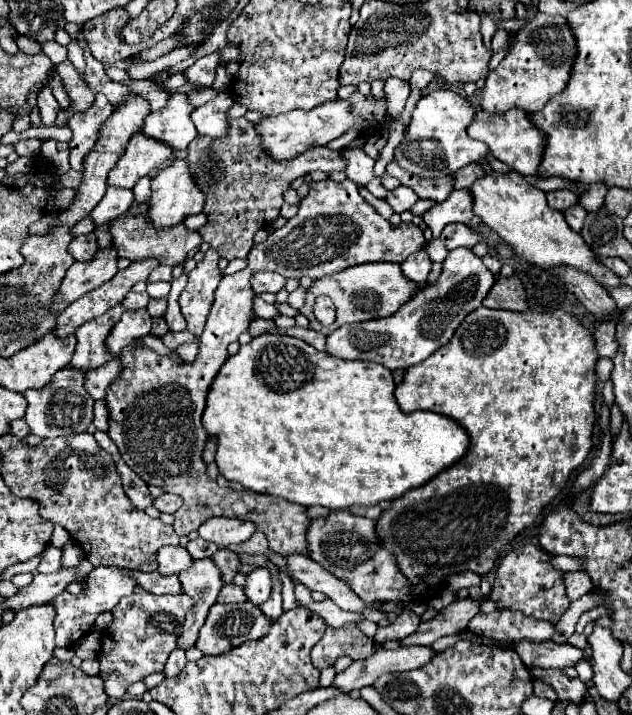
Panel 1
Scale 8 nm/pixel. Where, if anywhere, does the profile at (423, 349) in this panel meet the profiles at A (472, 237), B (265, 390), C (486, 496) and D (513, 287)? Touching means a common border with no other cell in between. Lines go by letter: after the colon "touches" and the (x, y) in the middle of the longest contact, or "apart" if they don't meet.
A: touches (459, 247)
B: touches (359, 359)
C: touches (446, 342)
D: touches (489, 291)

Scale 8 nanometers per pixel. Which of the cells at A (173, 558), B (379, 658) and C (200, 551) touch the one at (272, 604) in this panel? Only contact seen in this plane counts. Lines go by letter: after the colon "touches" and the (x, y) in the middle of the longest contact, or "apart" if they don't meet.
A: apart
B: apart
C: apart

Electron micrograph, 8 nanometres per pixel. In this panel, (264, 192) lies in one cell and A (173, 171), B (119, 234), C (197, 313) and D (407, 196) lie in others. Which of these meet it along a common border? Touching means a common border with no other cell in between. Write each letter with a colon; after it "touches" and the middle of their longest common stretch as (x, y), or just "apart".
A: touches (197, 182)
B: touches (200, 235)
C: touches (216, 252)
D: apart

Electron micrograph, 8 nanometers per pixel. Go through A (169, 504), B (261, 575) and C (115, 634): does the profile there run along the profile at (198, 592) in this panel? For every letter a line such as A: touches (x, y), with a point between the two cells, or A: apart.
A: apart
B: apart
C: touches (185, 615)

